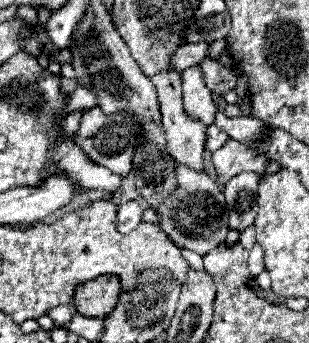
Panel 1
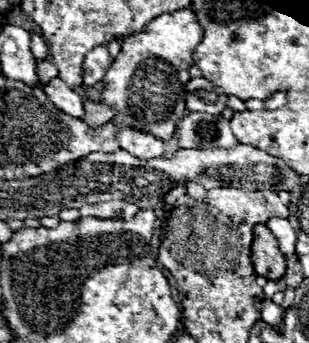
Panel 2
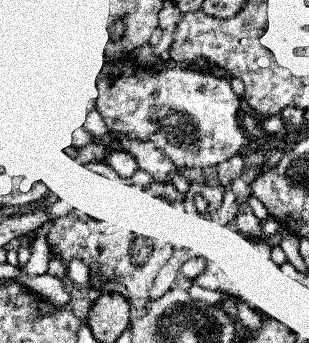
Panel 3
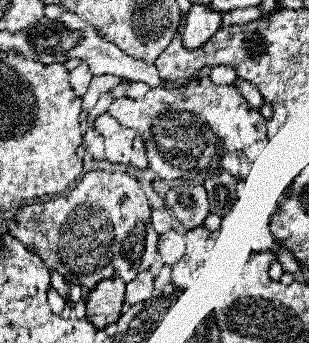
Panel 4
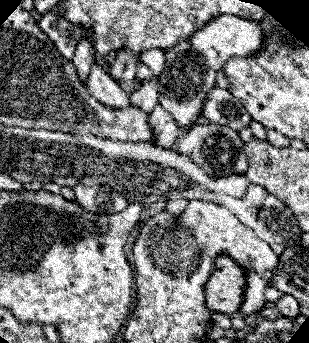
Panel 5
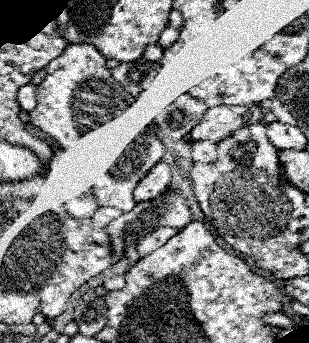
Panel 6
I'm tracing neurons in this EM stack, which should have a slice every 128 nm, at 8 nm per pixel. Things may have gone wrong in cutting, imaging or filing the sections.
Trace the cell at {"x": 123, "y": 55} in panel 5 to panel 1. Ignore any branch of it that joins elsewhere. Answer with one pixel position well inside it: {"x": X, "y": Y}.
{"x": 220, "y": 80}

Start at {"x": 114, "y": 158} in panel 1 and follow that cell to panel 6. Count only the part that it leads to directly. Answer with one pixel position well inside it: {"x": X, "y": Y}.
{"x": 148, "y": 242}

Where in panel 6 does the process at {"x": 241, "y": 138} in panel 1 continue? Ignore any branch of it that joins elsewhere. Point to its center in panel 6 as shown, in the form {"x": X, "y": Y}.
{"x": 80, "y": 202}

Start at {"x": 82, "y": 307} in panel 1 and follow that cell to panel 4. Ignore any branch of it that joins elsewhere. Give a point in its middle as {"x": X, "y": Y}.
{"x": 105, "y": 306}

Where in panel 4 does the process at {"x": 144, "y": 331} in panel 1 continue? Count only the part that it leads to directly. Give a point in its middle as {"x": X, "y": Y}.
{"x": 106, "y": 229}

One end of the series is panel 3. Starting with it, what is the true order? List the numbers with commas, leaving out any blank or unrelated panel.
3, 4, 6, 2, 5, 1

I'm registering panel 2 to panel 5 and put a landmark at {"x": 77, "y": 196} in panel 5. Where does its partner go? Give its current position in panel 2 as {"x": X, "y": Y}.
{"x": 89, "y": 219}

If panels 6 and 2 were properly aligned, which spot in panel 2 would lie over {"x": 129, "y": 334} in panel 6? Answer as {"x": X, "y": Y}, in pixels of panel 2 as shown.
{"x": 25, "y": 270}

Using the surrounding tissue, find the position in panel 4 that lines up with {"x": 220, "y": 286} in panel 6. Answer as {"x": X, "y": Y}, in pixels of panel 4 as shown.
{"x": 22, "y": 174}

